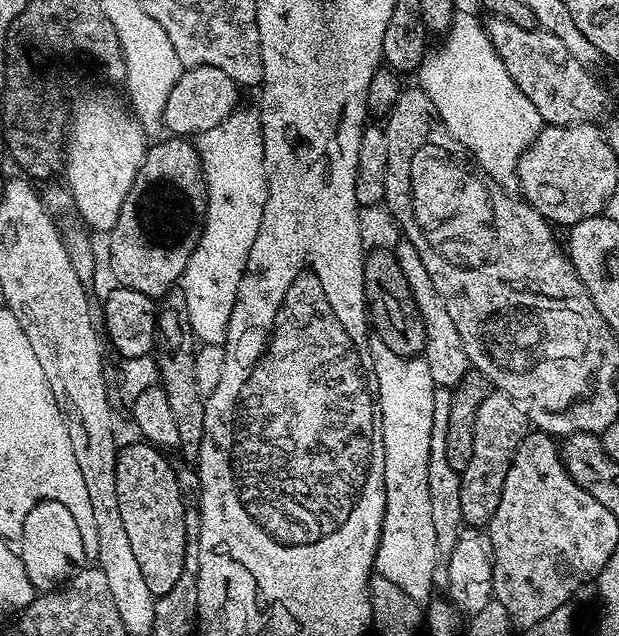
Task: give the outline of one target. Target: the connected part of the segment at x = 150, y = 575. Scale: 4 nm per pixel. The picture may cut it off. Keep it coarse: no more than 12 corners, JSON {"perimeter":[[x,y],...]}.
{"perimeter":[[145,440],[118,451],[116,500],[154,595],[186,555],[175,467]]}

